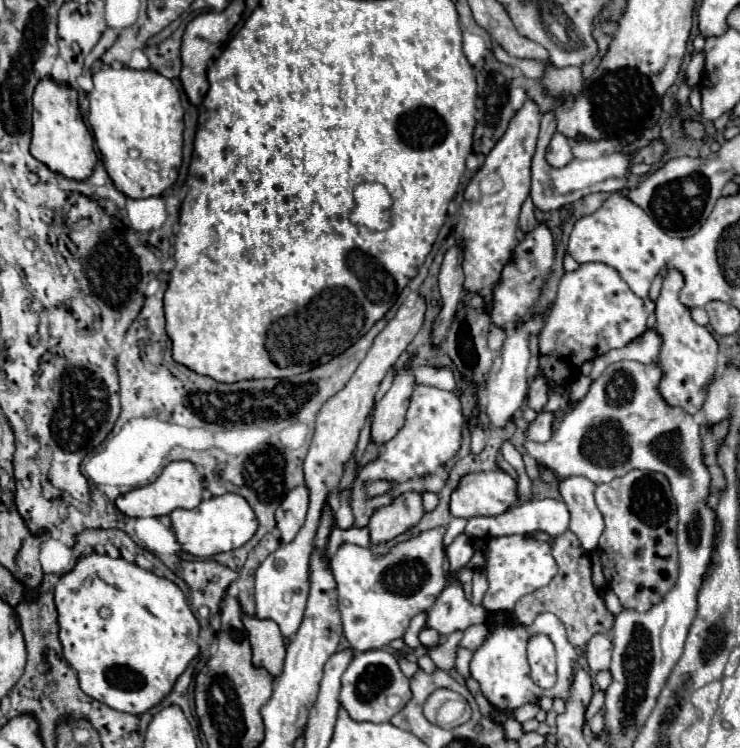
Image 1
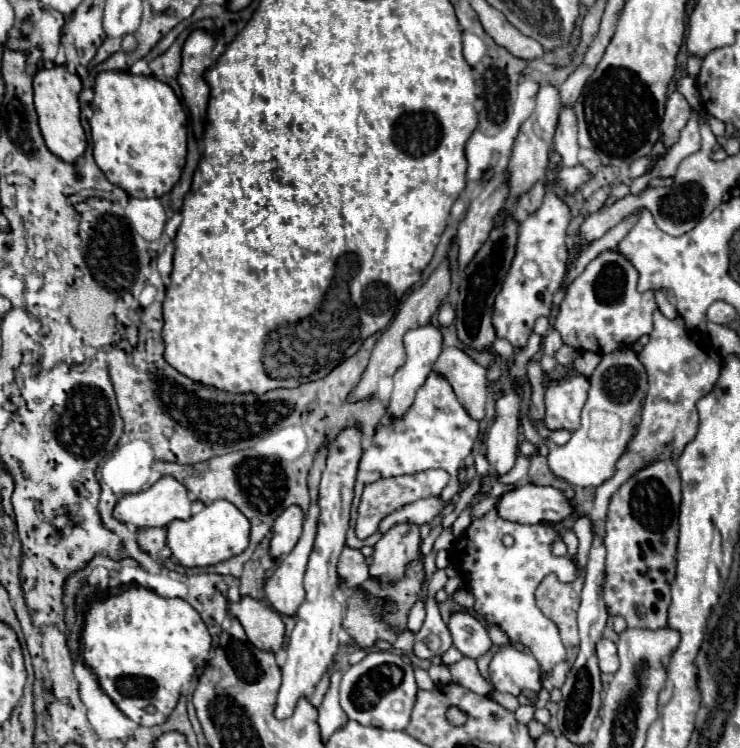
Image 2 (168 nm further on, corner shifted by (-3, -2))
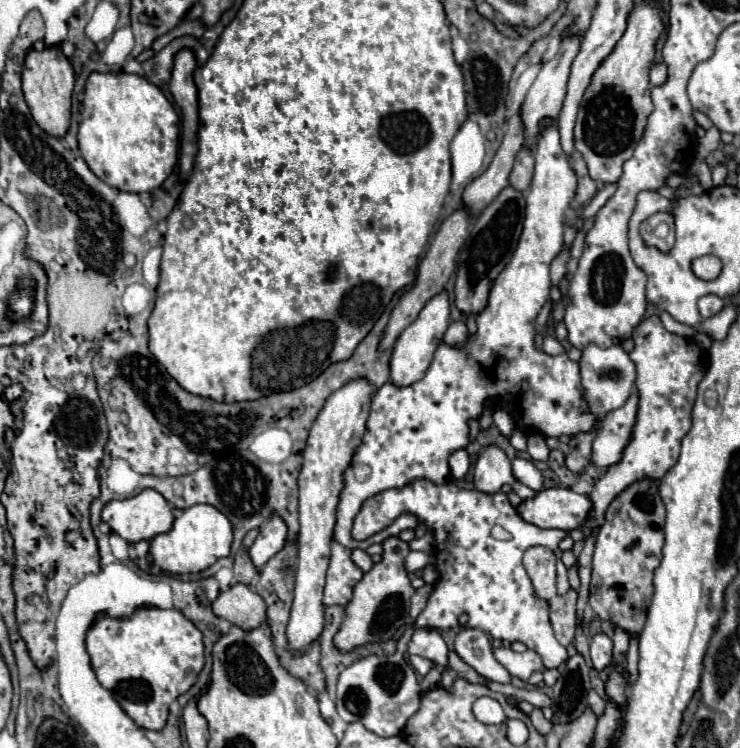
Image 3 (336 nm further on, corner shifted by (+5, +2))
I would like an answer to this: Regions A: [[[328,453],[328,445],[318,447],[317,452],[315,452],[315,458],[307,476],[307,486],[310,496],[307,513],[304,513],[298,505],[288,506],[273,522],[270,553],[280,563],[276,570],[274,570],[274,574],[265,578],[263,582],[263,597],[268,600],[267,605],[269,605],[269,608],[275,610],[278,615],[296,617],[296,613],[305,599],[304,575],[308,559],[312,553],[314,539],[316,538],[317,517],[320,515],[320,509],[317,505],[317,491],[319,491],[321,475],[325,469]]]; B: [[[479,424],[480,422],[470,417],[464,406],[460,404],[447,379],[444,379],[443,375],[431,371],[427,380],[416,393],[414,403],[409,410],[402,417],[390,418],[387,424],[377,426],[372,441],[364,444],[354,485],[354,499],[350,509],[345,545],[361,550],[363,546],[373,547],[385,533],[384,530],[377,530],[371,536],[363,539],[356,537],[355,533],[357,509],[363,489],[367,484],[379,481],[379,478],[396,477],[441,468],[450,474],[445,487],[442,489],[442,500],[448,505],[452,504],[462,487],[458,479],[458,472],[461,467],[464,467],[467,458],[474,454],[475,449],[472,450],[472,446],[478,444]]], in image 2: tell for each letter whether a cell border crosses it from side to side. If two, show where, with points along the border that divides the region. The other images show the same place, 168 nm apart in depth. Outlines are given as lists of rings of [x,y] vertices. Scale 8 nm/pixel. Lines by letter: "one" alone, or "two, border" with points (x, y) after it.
A: two, border (305, 513), (302, 531), (295, 545), (279, 559)
B: one

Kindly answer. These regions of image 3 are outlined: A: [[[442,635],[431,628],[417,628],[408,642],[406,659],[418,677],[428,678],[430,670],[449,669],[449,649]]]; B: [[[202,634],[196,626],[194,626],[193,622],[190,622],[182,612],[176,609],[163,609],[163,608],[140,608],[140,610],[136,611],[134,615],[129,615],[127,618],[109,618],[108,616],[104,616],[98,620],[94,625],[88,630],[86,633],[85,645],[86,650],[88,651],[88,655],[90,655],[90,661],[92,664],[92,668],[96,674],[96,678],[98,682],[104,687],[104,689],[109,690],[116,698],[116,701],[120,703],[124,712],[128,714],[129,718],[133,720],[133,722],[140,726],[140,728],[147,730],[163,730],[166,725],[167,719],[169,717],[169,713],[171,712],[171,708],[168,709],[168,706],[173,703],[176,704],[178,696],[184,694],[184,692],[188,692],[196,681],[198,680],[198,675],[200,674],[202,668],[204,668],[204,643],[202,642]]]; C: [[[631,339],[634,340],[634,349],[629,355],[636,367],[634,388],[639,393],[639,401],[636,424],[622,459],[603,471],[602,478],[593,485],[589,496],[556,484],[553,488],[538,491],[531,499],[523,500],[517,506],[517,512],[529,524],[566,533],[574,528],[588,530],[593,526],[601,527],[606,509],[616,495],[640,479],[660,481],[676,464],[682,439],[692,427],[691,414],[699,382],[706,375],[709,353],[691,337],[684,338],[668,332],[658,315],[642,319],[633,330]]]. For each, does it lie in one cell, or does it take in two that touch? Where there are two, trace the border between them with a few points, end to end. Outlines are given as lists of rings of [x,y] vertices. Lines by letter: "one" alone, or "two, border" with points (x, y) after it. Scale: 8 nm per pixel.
A: two, border (407, 656), (414, 654), (425, 657), (431, 661), (434, 669)
B: one
C: two, border (589, 496), (592, 508), (582, 524), (583, 527)

